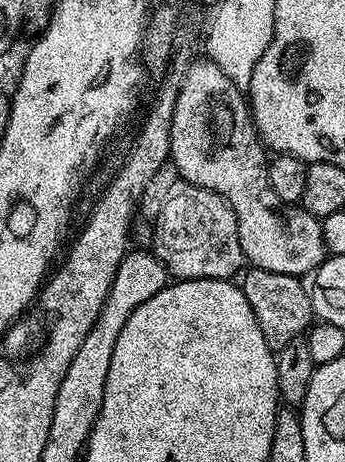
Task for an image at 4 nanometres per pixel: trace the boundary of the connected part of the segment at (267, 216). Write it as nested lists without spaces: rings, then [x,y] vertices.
[[[198,58],[185,72],[179,98],[175,98],[175,114],[171,118],[169,159],[172,167],[177,167],[177,172],[181,175],[178,177],[184,183],[219,194],[228,202],[231,210],[235,210],[239,242],[243,246],[246,261],[252,267],[275,274],[305,278],[305,275],[309,276],[327,259],[321,220],[303,207],[285,204],[276,196],[275,190],[271,190],[271,181],[267,179],[270,157],[257,135],[253,113],[249,111],[246,97],[242,89],[237,88],[235,82],[231,82],[231,78],[227,78],[227,74],[223,74],[223,70],[213,60]]]

